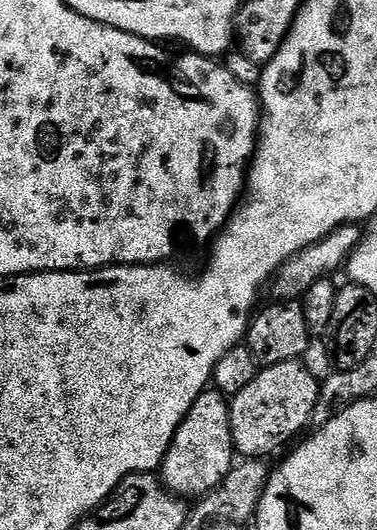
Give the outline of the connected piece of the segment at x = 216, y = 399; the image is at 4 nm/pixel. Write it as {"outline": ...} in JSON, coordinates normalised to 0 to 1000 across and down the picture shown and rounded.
{"outline":[[[570,734],[538,738],[483,794],[430,875],[438,919],[459,934],[538,938],[565,926],[621,879],[607,755]]]}

